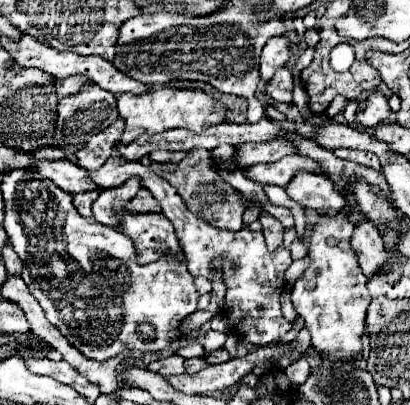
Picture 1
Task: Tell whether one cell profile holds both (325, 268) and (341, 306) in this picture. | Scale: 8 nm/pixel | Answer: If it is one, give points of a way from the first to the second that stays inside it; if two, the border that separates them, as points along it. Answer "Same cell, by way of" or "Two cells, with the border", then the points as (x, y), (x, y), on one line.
Same cell, by way of (339, 286)

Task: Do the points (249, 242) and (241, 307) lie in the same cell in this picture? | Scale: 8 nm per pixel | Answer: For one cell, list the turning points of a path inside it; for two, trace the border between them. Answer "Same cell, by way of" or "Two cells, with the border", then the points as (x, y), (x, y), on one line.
Same cell, by way of (245, 275)

